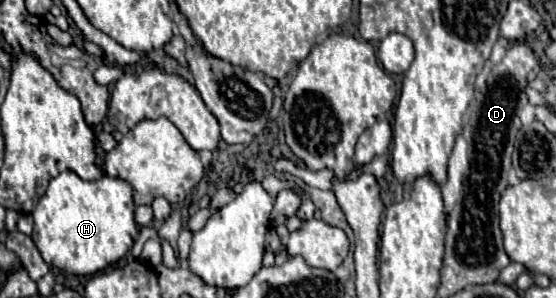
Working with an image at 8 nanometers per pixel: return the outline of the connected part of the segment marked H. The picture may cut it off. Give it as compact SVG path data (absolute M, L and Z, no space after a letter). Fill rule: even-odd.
M72 171L54 177L32 211L36 243L42 259L48 265L74 275L92 275L122 259L134 245L138 225L134 221L132 185L114 177L84 181Z

